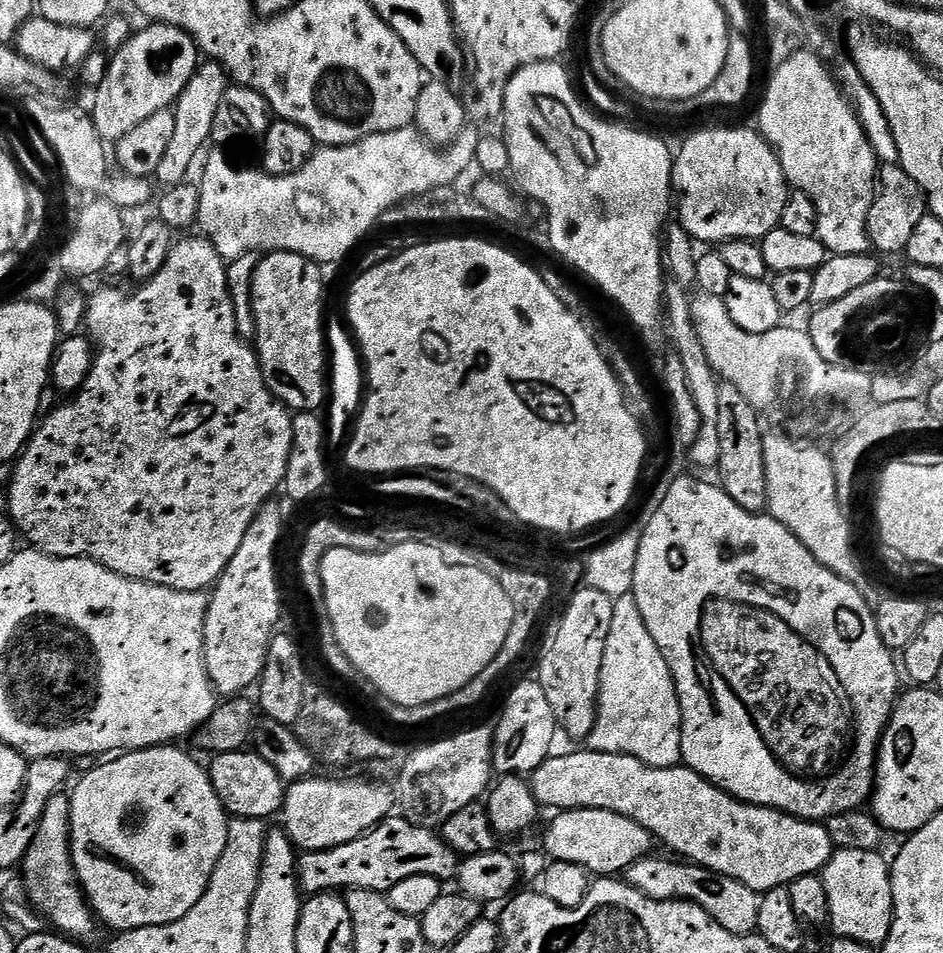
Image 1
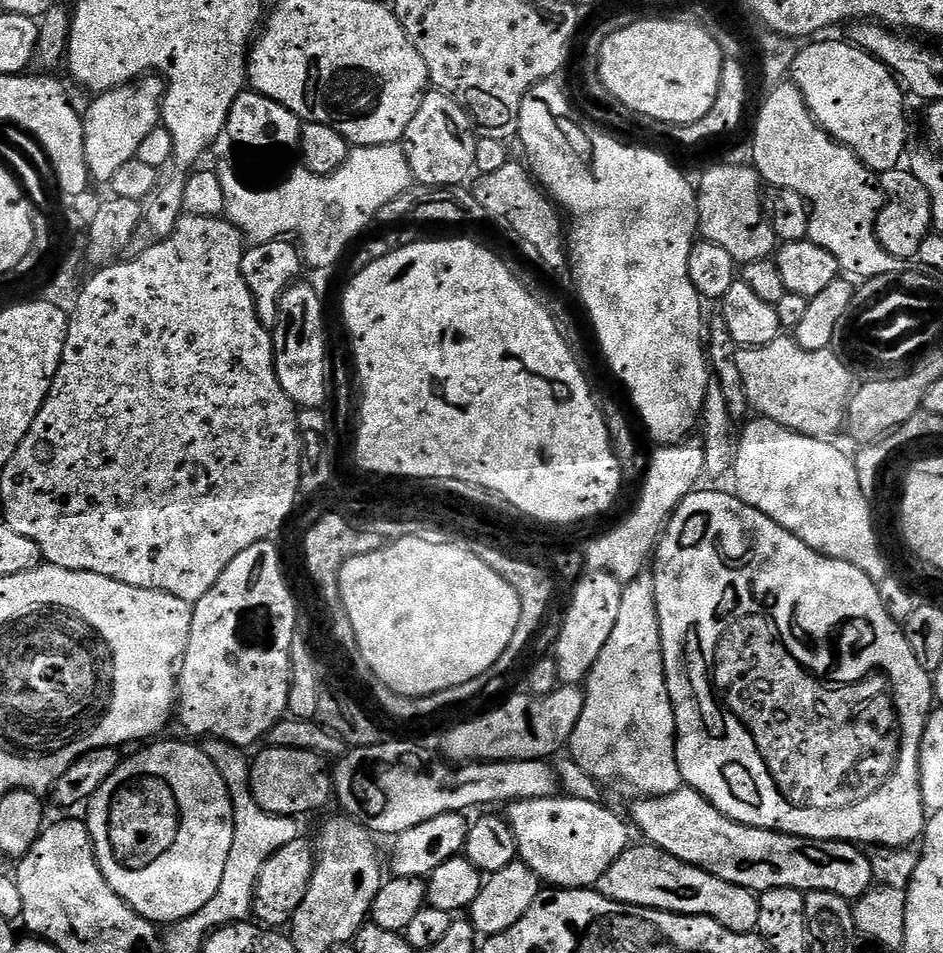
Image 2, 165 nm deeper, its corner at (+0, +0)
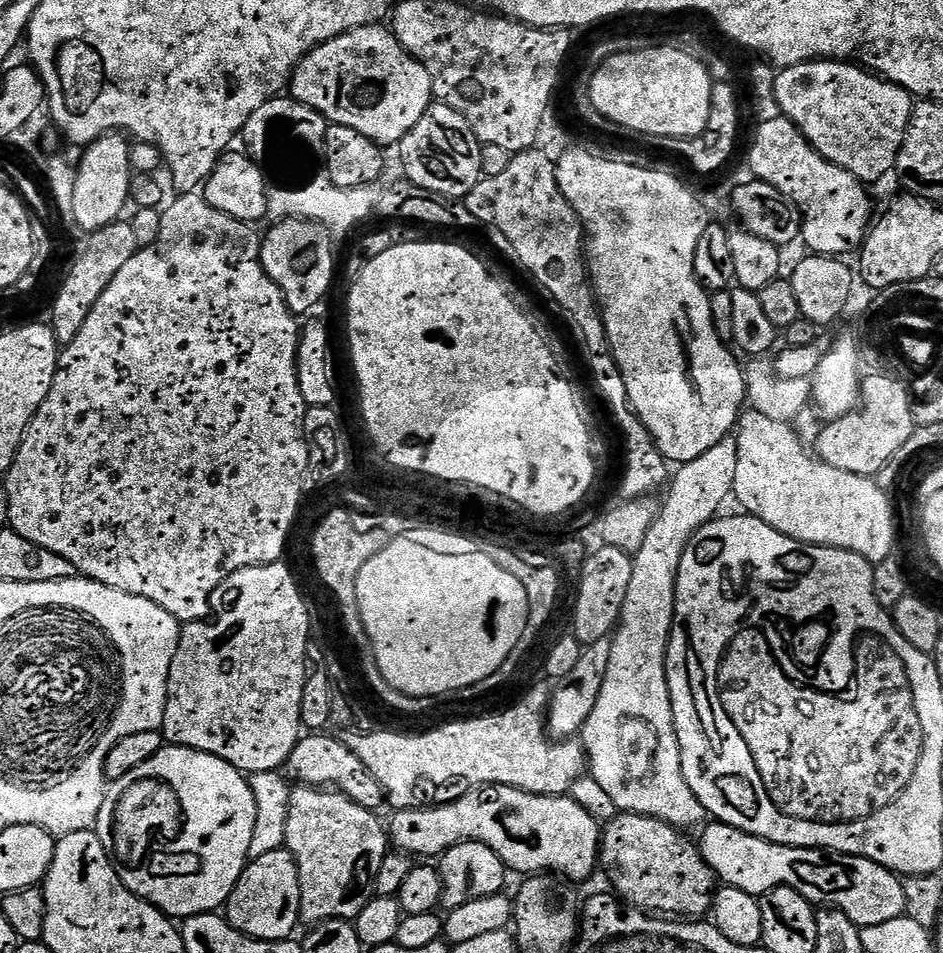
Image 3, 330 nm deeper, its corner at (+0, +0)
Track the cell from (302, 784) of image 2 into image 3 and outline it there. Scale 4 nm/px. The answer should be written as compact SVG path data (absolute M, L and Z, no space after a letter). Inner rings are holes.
M304 734L294 746L286 765L286 772L297 785L311 786L313 788L326 788L340 792L346 798L350 798L358 806L363 808L379 809L379 804L385 803L386 797L382 786L362 766L354 750L342 746L342 742L335 735L328 734Z

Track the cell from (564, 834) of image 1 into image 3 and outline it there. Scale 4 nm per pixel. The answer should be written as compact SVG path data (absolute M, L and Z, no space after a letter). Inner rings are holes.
M483 784L481 788L470 788L454 802L437 804L426 808L406 808L395 813L390 824L390 844L413 858L439 857L455 844L476 840L488 844L498 858L502 858L505 869L523 874L559 874L569 881L584 880L592 871L597 871L600 858L601 821L596 821L582 805L571 800L571 795L539 796L501 784Z

